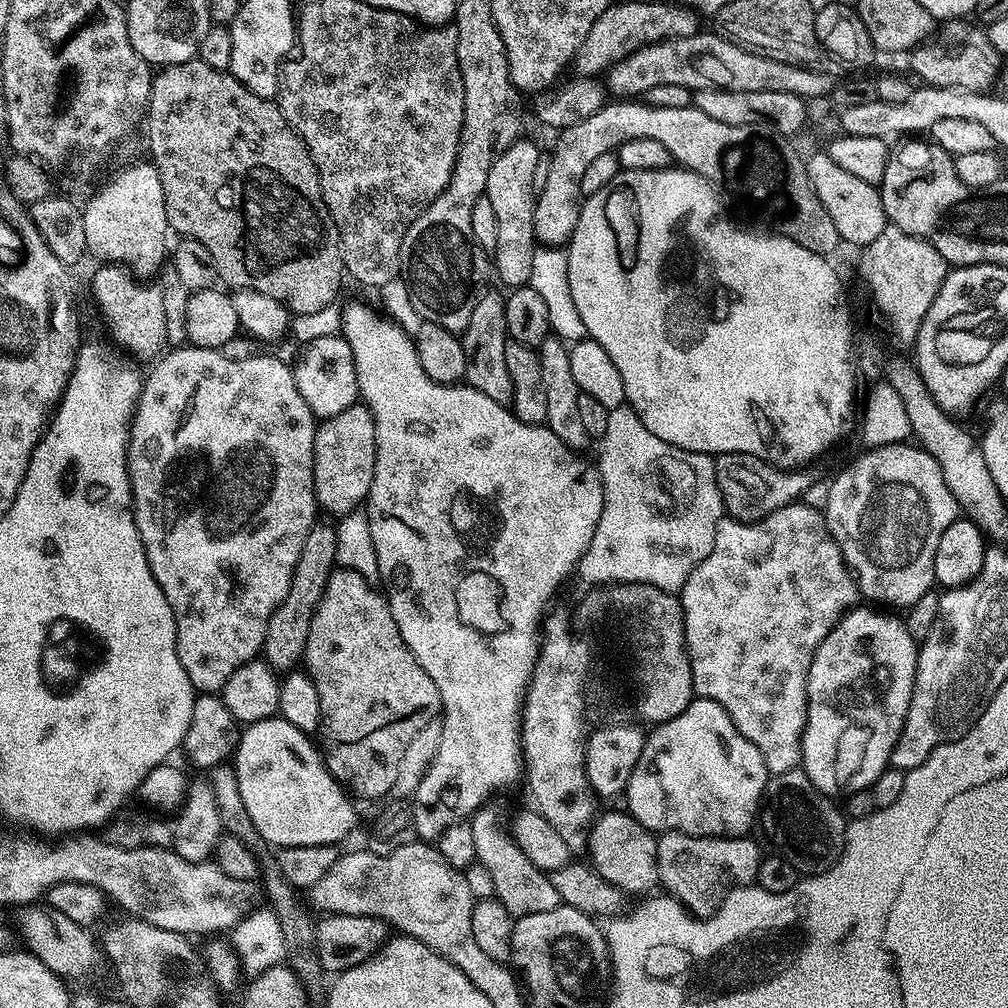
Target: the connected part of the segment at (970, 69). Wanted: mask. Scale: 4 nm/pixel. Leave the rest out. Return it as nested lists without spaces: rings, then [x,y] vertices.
[[[957,18],[943,21],[924,43],[912,49],[907,60],[912,67],[911,75],[925,85],[933,88],[950,86],[971,92],[988,92],[997,79],[1002,57],[994,50],[987,31],[979,23],[968,18]]]

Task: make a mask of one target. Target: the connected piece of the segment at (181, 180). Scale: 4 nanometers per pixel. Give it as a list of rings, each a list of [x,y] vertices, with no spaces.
[[[199,58],[187,60],[181,64],[169,64],[161,67],[152,77],[152,89],[148,99],[146,125],[148,124],[148,152],[150,163],[158,170],[158,178],[162,178],[162,190],[166,202],[166,218],[169,229],[177,232],[177,237],[194,242],[202,242],[206,250],[210,250],[210,258],[214,258],[216,274],[221,285],[232,290],[253,288],[262,294],[270,294],[278,302],[288,307],[289,313],[295,315],[317,313],[326,306],[337,303],[336,295],[340,292],[340,283],[346,280],[344,259],[340,249],[340,232],[330,218],[330,210],[324,201],[322,186],[318,178],[318,170],[308,153],[304,140],[280,113],[280,105],[275,99],[267,100],[254,94],[242,82],[238,82],[231,71],[219,72],[214,66],[206,66]]]

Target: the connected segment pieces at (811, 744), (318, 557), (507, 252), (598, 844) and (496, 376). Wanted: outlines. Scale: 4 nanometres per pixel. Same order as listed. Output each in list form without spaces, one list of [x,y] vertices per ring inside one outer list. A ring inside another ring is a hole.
[[[861,606],[853,607],[851,610],[845,612],[836,624],[830,630],[830,634],[826,634],[826,638],[818,646],[818,650],[814,654],[812,659],[812,665],[808,671],[808,713],[806,714],[806,722],[804,723],[804,737],[802,738],[802,746],[800,747],[800,758],[802,761],[802,770],[810,778],[810,782],[815,786],[819,792],[824,793],[825,796],[829,798],[843,798],[851,794],[851,792],[863,792],[865,790],[871,789],[874,781],[877,780],[879,776],[884,773],[884,769],[889,767],[889,760],[891,758],[891,751],[894,750],[895,743],[899,740],[899,735],[902,734],[903,724],[906,722],[907,711],[910,710],[910,698],[912,697],[912,687],[914,686],[914,678],[916,677],[916,658],[918,651],[918,641],[910,634],[907,623],[903,619],[900,620],[896,616],[883,616],[883,611],[877,610],[872,606],[864,606],[868,608],[860,608]]]
[[[331,523],[313,524],[310,534],[306,534],[306,542],[302,542],[302,554],[298,554],[298,562],[290,578],[290,590],[286,590],[286,598],[282,598],[282,602],[276,607],[266,626],[262,656],[277,673],[287,673],[303,661],[306,642],[310,638],[310,622],[314,618],[318,602],[322,602],[322,594],[337,567],[337,554],[338,538],[335,527]]]
[[[517,138],[506,151],[490,166],[488,185],[484,195],[488,197],[490,206],[494,206],[494,214],[498,221],[497,245],[492,253],[494,272],[507,285],[505,287],[523,287],[528,284],[531,258],[536,249],[535,232],[533,230],[534,195],[531,190],[534,170],[542,152],[536,149],[532,140]]]
[[[627,811],[603,812],[593,819],[586,833],[586,853],[588,852],[587,859],[591,867],[595,868],[602,878],[606,878],[606,882],[620,888],[625,894],[651,893],[655,889],[652,887],[660,884],[657,837],[649,829],[643,828]]]
[[[485,290],[474,306],[474,314],[470,314],[470,322],[464,327],[462,343],[465,352],[469,353],[466,384],[476,388],[486,398],[494,398],[494,402],[505,406],[512,403],[512,387],[510,373],[506,371],[506,346],[509,344],[506,330],[506,314],[504,310],[505,293]]]

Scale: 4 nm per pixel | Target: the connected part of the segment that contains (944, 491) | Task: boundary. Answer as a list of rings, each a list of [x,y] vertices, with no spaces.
[[[905,442],[884,445],[881,448],[871,449],[866,454],[856,465],[846,469],[845,472],[838,473],[833,478],[832,485],[828,488],[828,501],[822,505],[824,521],[828,524],[828,532],[832,535],[849,572],[855,579],[859,595],[863,599],[865,596],[868,599],[865,601],[871,602],[876,606],[884,606],[880,604],[893,604],[896,608],[907,610],[911,608],[914,602],[918,602],[918,598],[922,598],[922,594],[933,591],[934,585],[936,584],[934,554],[938,550],[938,538],[942,538],[942,530],[946,530],[946,526],[950,526],[961,515],[960,504],[954,498],[950,486],[946,486],[946,478],[942,478],[942,470],[938,466],[938,462],[928,451],[917,446],[915,443]]]

